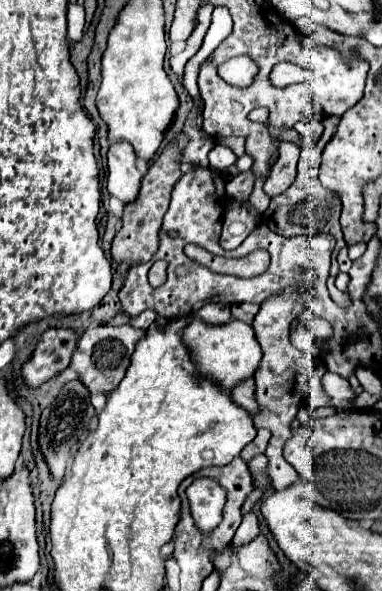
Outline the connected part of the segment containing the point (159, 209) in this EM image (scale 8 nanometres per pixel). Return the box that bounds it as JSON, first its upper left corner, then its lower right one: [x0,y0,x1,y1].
[111,134,185,268]

